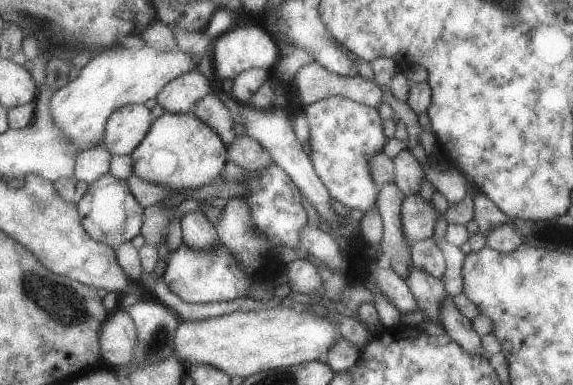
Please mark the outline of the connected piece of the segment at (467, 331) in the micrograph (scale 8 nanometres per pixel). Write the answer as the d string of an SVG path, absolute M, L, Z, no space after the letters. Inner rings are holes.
M450 295L444 298L444 302L442 302L440 316L442 316L442 324L444 324L447 335L454 342L457 342L462 350L468 354L474 354L474 356L483 356L484 348L480 342L480 335L474 331L472 321L468 320L462 311L456 308Z

